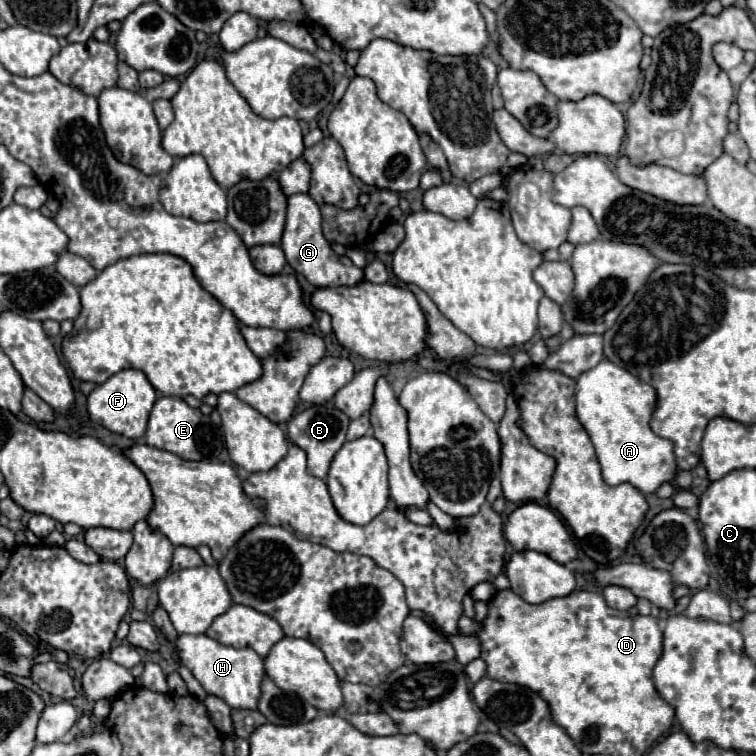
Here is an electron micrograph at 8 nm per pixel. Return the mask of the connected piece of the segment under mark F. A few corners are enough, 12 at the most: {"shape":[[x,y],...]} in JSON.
{"shape":[[137,369],[91,391],[87,411],[109,431],[139,439],[157,391]]}

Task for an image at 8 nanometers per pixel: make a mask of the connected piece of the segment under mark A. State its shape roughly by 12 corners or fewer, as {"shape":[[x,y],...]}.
{"shape":[[603,359],[577,379],[601,477],[655,493],[673,443],[649,427],[655,389]]}

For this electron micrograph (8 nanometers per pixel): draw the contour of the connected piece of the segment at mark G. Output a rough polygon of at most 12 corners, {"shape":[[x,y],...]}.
{"shape":[[287,199],[281,249],[315,287],[355,285],[363,271],[329,251],[319,205]]}

